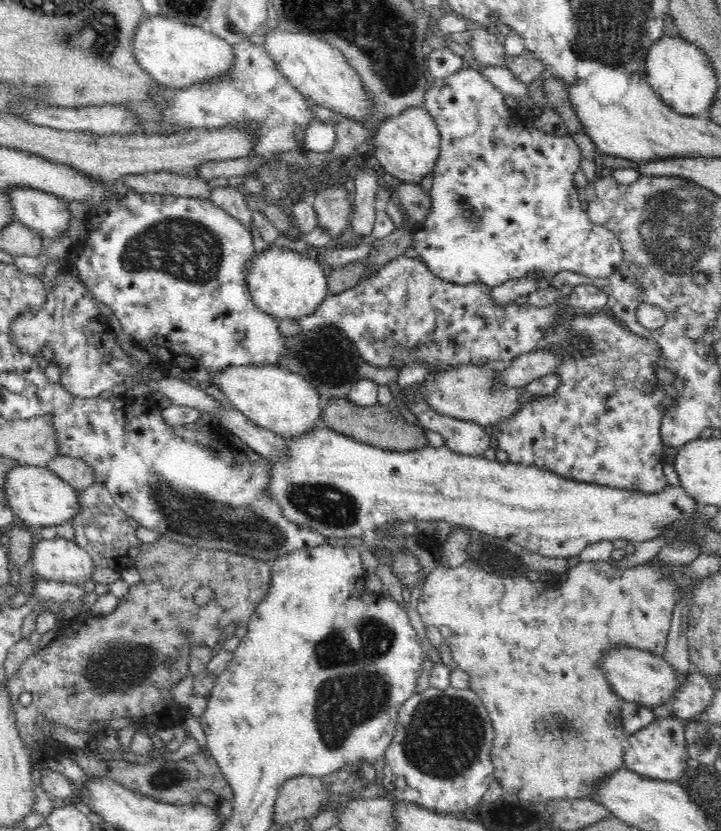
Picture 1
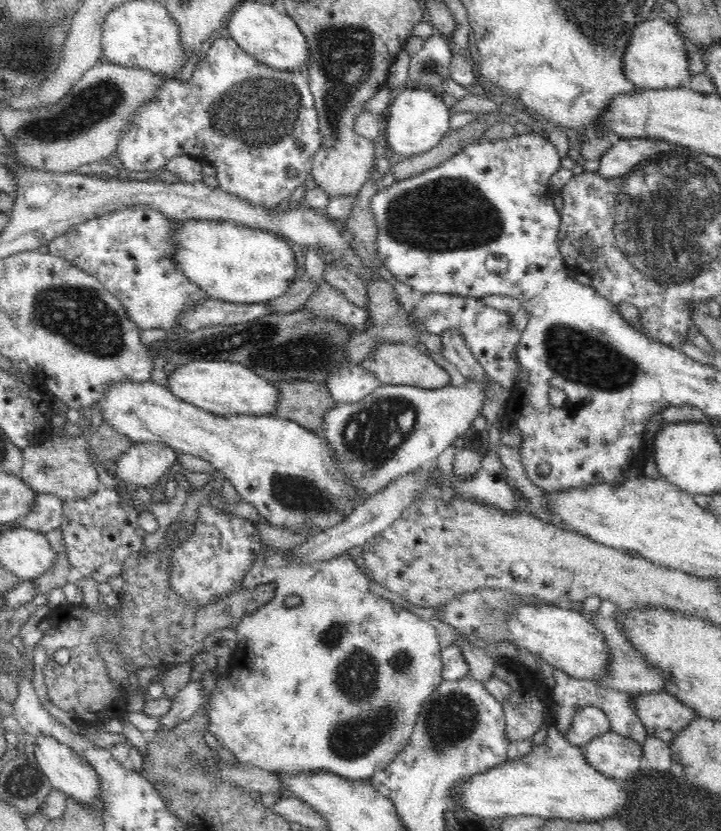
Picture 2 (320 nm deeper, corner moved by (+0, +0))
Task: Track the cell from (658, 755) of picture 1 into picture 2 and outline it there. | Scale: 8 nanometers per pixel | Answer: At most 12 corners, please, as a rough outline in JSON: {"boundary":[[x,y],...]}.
{"boundary":[[612,730],[581,746],[586,762],[623,780],[645,766],[642,744]]}

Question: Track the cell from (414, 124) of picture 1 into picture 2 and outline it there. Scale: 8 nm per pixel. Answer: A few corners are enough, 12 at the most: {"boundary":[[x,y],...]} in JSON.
{"boundary":[[409,84],[385,116],[396,159],[449,133],[450,99]]}

